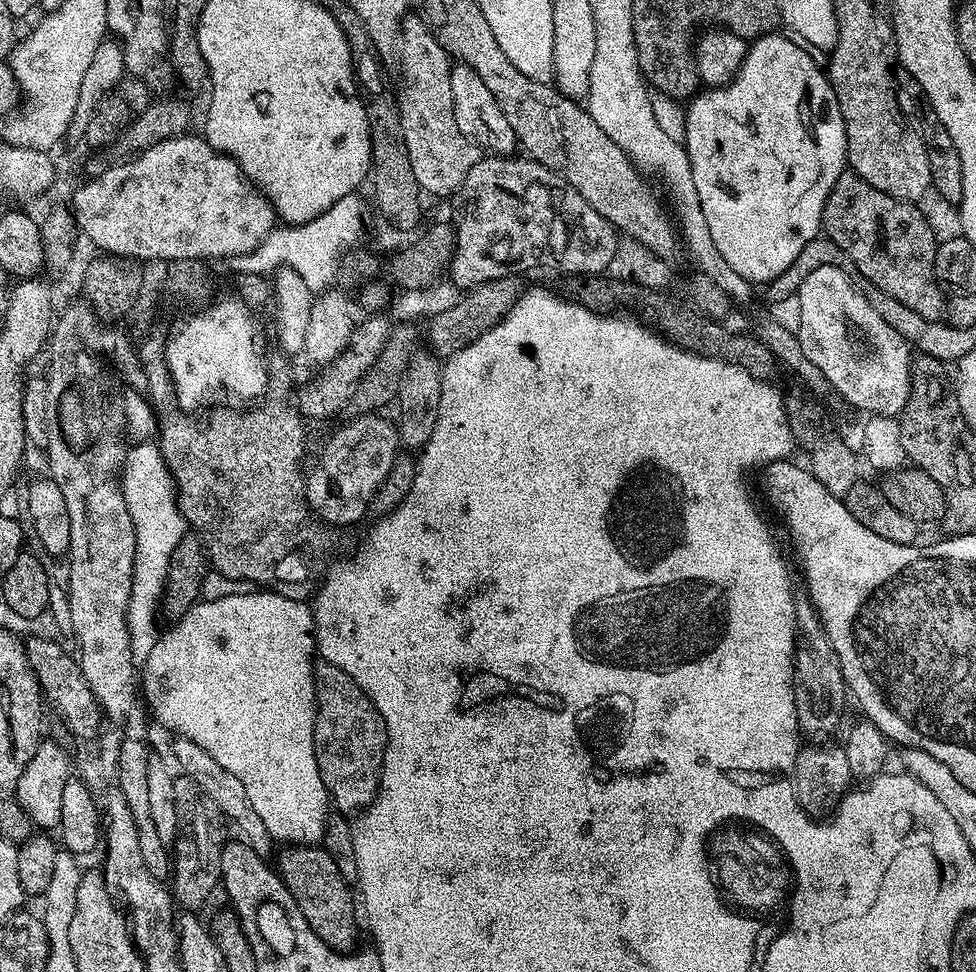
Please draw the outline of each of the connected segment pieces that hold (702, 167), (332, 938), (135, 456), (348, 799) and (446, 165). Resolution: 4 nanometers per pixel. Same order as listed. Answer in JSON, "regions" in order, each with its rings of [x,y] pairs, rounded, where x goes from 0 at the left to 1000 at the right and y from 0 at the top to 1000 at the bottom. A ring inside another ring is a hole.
{"regions":[[[[788,35],[778,38],[769,46],[752,82],[742,90],[731,90],[728,93],[718,94],[711,99],[704,108],[704,110],[706,109],[705,124],[701,128],[701,136],[705,139],[703,151],[711,179],[711,195],[715,195],[715,208],[719,212],[719,220],[723,220],[723,233],[727,233],[727,245],[732,245],[732,253],[736,253],[740,265],[744,265],[744,270],[748,270],[748,278],[756,278],[756,282],[760,282],[760,286],[764,286],[775,294],[786,293],[788,289],[797,286],[814,270],[822,255],[838,243],[842,235],[846,204],[850,200],[855,187],[859,187],[861,180],[867,176],[869,167],[867,130],[863,121],[863,113],[859,109],[859,101],[852,92],[852,85],[848,83],[847,73],[841,67],[840,70],[836,67],[835,60],[837,61],[837,59],[827,48],[821,47],[815,40],[808,39],[806,36],[803,36],[804,38],[799,36]]],[[[295,870],[290,876],[287,881],[285,900],[297,916],[305,936],[309,936],[309,944],[314,944],[318,957],[322,957],[322,961],[326,961],[326,965],[330,965],[330,969],[334,969],[334,973],[338,973],[343,979],[360,980],[366,974],[364,971],[367,934],[366,931],[365,934],[361,931],[362,915],[360,918],[357,915],[360,914],[358,906],[351,905],[346,899],[346,891],[342,891],[342,883],[338,883],[338,879],[331,870]]],[[[148,453],[137,458],[139,459],[135,463],[133,461],[128,468],[123,495],[125,508],[138,545],[139,564],[137,586],[135,587],[134,615],[130,623],[130,651],[133,652],[134,680],[139,688],[143,689],[147,688],[150,678],[154,675],[154,671],[158,669],[158,665],[161,664],[164,655],[161,636],[168,619],[173,578],[178,564],[183,560],[183,556],[190,546],[191,534],[183,522],[179,493],[176,491],[163,458],[154,453]]],[[[328,679],[323,684],[324,697],[324,742],[322,743],[322,776],[326,784],[326,792],[330,805],[334,809],[337,820],[342,824],[342,831],[348,837],[365,837],[385,818],[385,810],[389,807],[389,789],[393,783],[393,773],[398,756],[391,735],[383,726],[383,722],[365,705],[346,685]]],[[[415,15],[410,24],[408,50],[410,49],[410,91],[408,90],[408,106],[410,108],[410,124],[412,126],[412,142],[416,146],[416,158],[420,158],[420,175],[424,175],[424,183],[428,191],[440,203],[448,204],[452,198],[469,191],[482,179],[482,175],[494,164],[494,153],[487,144],[469,134],[469,126],[465,121],[465,109],[461,97],[461,76],[464,63],[459,53],[447,42],[439,29],[433,15]]]]}

